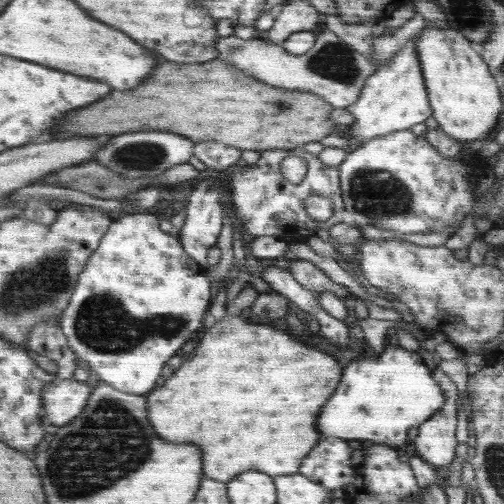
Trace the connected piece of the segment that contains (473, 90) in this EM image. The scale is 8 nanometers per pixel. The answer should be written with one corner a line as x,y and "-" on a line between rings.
426,24
416,40
419,59
422,61
423,75
426,77
430,105
434,109
433,118
436,119
442,132
463,144
492,138
490,132
498,124
498,116
502,112
502,94
494,80
495,76
492,76
490,66
483,59
479,49
468,41
459,29
449,25
443,28
430,28

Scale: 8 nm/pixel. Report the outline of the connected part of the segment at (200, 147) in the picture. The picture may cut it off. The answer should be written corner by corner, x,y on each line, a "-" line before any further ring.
218,141
197,142
193,146
193,155
216,172
242,162
241,152
242,150
235,146

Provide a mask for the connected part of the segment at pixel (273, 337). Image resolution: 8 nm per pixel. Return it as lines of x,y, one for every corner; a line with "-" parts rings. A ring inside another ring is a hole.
224,314
222,320
204,333
198,347
194,348
194,356
183,362
180,368
170,371
172,376
164,386
147,394
148,404
152,404
152,426
166,440
194,442
202,446
203,472
208,478
227,483
248,468
273,477
296,474
303,459
322,442
320,438
324,438
316,430
316,420
326,400
334,394
342,370
344,368
334,356
316,350
284,330
264,324
248,324
239,316
-
236,354
240,358
254,356
254,366
234,366

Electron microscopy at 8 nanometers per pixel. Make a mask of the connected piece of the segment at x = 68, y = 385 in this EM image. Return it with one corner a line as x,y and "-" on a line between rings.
75,379
56,381
42,392
45,420
57,427
70,423
82,414
93,391

